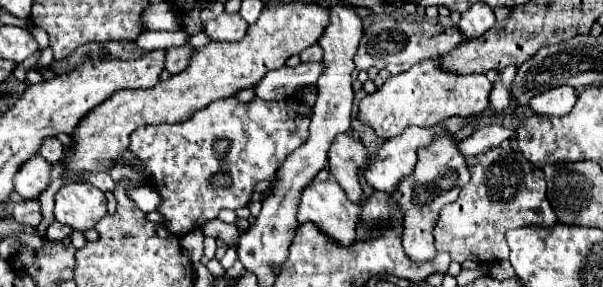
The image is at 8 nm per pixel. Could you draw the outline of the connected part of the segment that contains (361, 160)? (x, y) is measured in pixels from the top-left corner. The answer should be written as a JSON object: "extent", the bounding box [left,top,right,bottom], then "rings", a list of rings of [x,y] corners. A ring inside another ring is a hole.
{"extent":[328,133,368,203],"rings":[[[348,133],[338,135],[328,151],[328,171],[334,175],[338,185],[346,191],[346,197],[352,203],[360,203],[362,189],[360,189],[360,169],[368,163],[368,153],[364,145],[350,137]]]}

